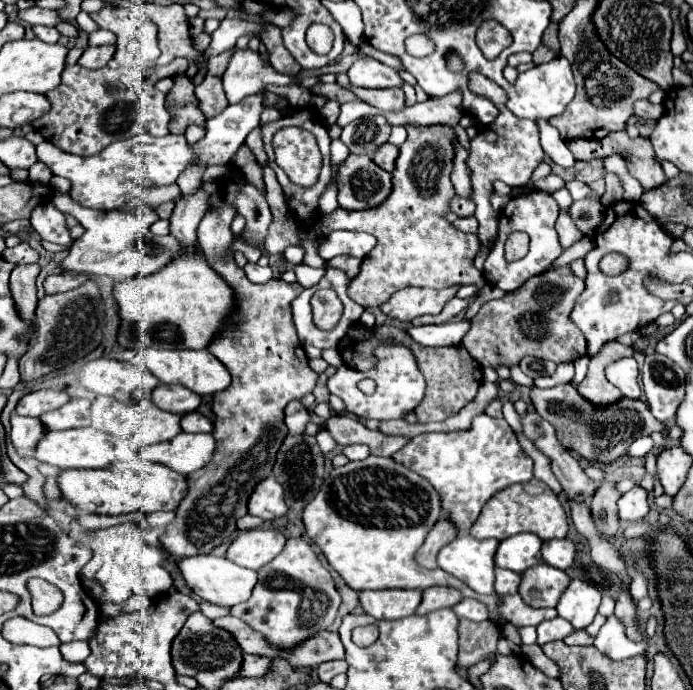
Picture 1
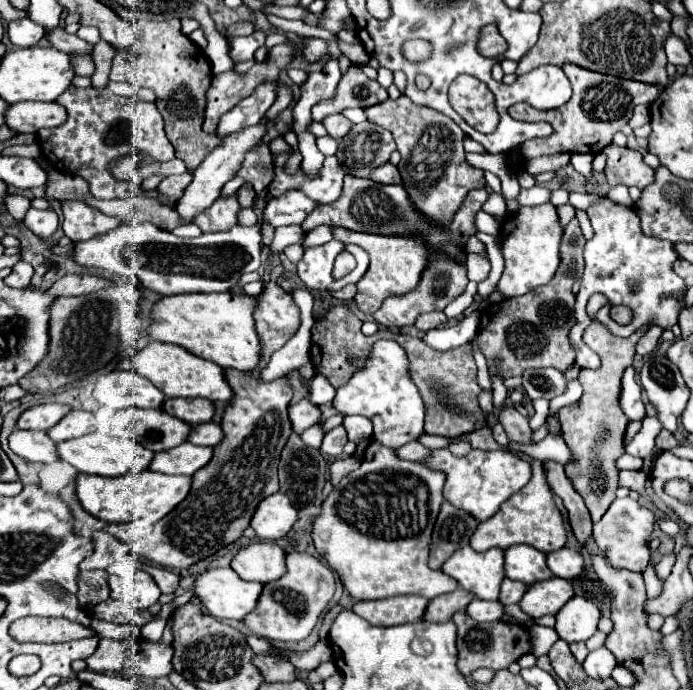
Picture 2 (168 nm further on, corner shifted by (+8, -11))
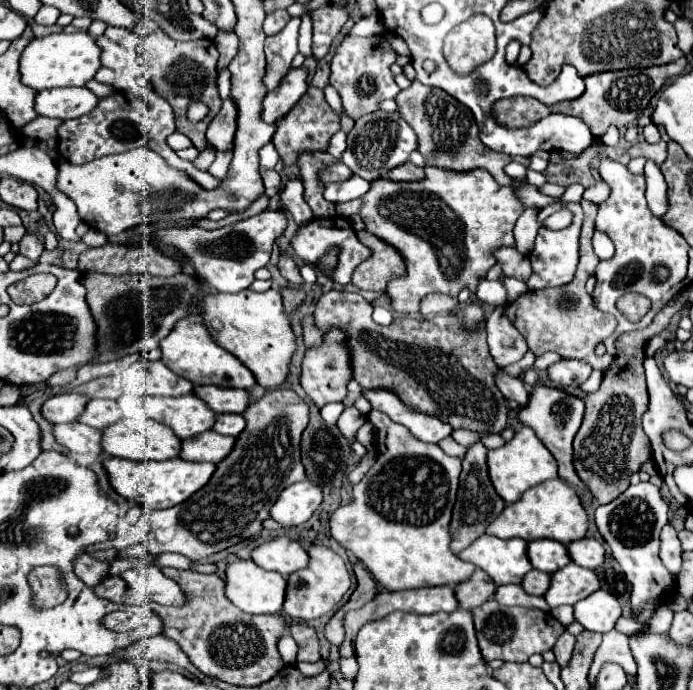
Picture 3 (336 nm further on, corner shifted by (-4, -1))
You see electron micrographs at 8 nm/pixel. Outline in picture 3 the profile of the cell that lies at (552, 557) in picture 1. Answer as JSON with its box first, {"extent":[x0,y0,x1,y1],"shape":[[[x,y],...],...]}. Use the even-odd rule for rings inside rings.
{"extent":[568,537,604,569],"shape":[[[592,537],[572,541],[568,545],[568,555],[576,565],[586,569],[596,569],[604,563],[604,547]]]}

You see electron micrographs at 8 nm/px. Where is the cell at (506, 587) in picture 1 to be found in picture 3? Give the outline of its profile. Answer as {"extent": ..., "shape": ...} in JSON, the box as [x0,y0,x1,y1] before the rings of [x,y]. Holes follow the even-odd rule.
{"extent":[520,569,550,595],"shape":[[[532,569],[532,571],[528,571],[524,575],[524,579],[522,579],[520,585],[524,587],[524,591],[528,595],[544,595],[546,589],[548,589],[548,585],[550,585],[550,575],[542,573],[538,569]]]}

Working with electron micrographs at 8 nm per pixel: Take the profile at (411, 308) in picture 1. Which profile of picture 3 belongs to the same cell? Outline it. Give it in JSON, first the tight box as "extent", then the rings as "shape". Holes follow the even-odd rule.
{"extent":[336,167,524,315],"shape":[[[424,167],[424,173],[424,181],[408,183],[380,177],[370,183],[364,197],[336,205],[340,217],[360,215],[370,233],[402,253],[408,275],[392,279],[386,289],[392,309],[398,315],[418,313],[420,301],[430,293],[444,293],[448,297],[456,297],[462,289],[476,293],[480,279],[496,263],[492,251],[502,245],[514,247],[512,229],[524,211],[512,187],[496,185],[484,169],[454,173]]]}

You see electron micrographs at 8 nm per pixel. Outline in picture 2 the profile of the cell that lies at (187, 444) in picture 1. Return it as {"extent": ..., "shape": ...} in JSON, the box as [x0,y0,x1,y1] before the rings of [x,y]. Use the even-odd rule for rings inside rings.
{"extent":[150,443,212,475],"shape":[[[182,443],[180,447],[160,451],[150,463],[152,471],[172,475],[194,475],[212,459],[212,447],[200,447],[194,443]]]}

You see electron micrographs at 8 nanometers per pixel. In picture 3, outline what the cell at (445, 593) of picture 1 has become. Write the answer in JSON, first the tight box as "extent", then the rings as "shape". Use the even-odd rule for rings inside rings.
{"extent":[454,569,496,611],"shape":[[[476,569],[468,581],[462,581],[454,587],[458,607],[468,611],[482,605],[486,599],[490,599],[494,591],[496,591],[496,585],[482,569]]]}

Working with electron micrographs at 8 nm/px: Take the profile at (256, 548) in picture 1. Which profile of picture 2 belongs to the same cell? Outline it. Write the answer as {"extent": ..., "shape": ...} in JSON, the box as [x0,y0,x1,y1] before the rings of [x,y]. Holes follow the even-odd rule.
{"extent":[232,541,286,583],"shape":[[[256,541],[242,547],[232,561],[232,569],[246,581],[270,583],[286,573],[284,549],[274,541]]]}

